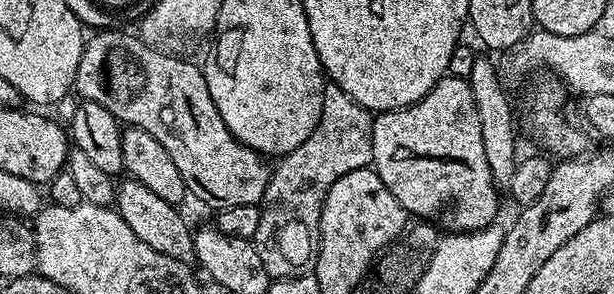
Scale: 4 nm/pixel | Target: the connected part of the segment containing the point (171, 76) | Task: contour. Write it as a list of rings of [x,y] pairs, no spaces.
[[[101,30],[86,41],[77,69],[76,93],[81,93],[80,97],[86,102],[107,108],[118,123],[151,132],[151,136],[155,136],[155,140],[159,140],[159,144],[171,152],[175,168],[179,168],[179,176],[183,176],[185,181],[186,191],[192,197],[194,194],[199,201],[213,206],[214,211],[235,208],[235,204],[258,205],[269,183],[270,163],[265,163],[268,161],[262,155],[231,136],[227,124],[223,124],[223,116],[219,116],[219,108],[215,108],[215,100],[211,100],[211,88],[207,88],[204,69],[193,62],[160,54],[156,45],[133,34],[124,34],[121,30]]]

